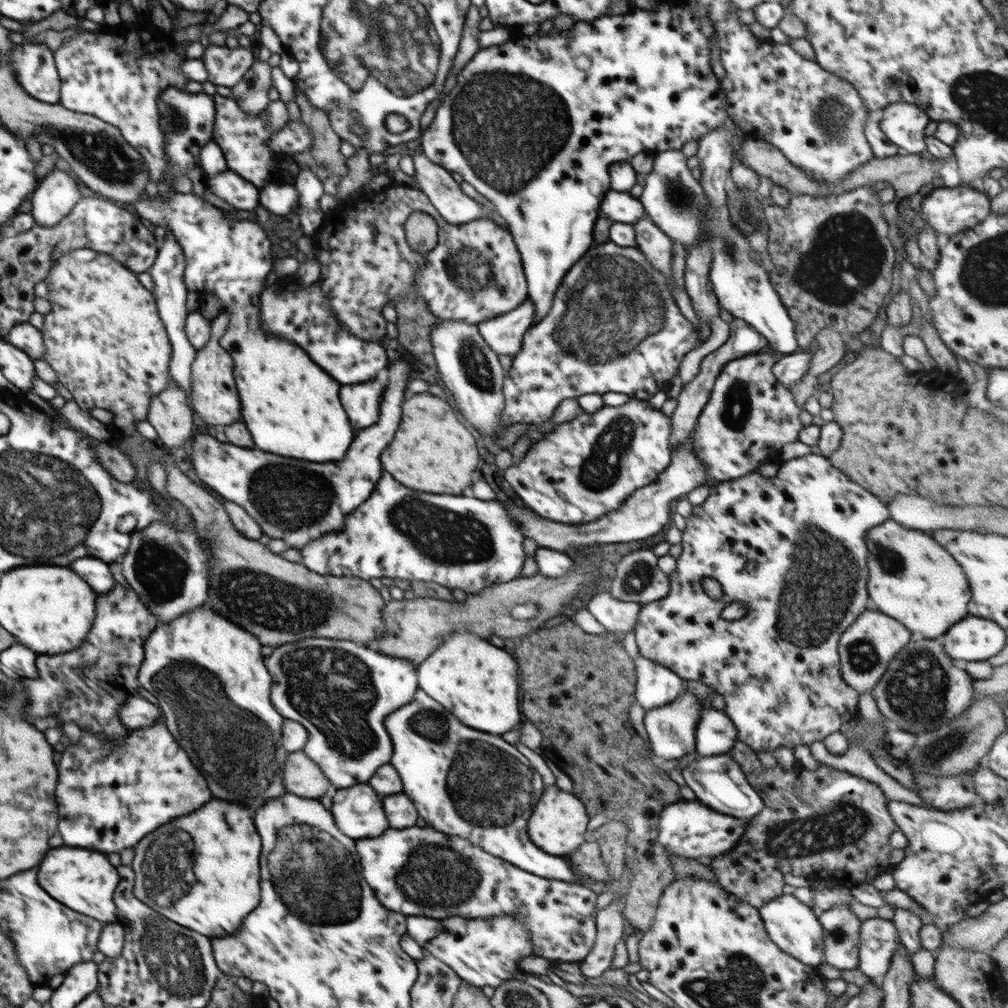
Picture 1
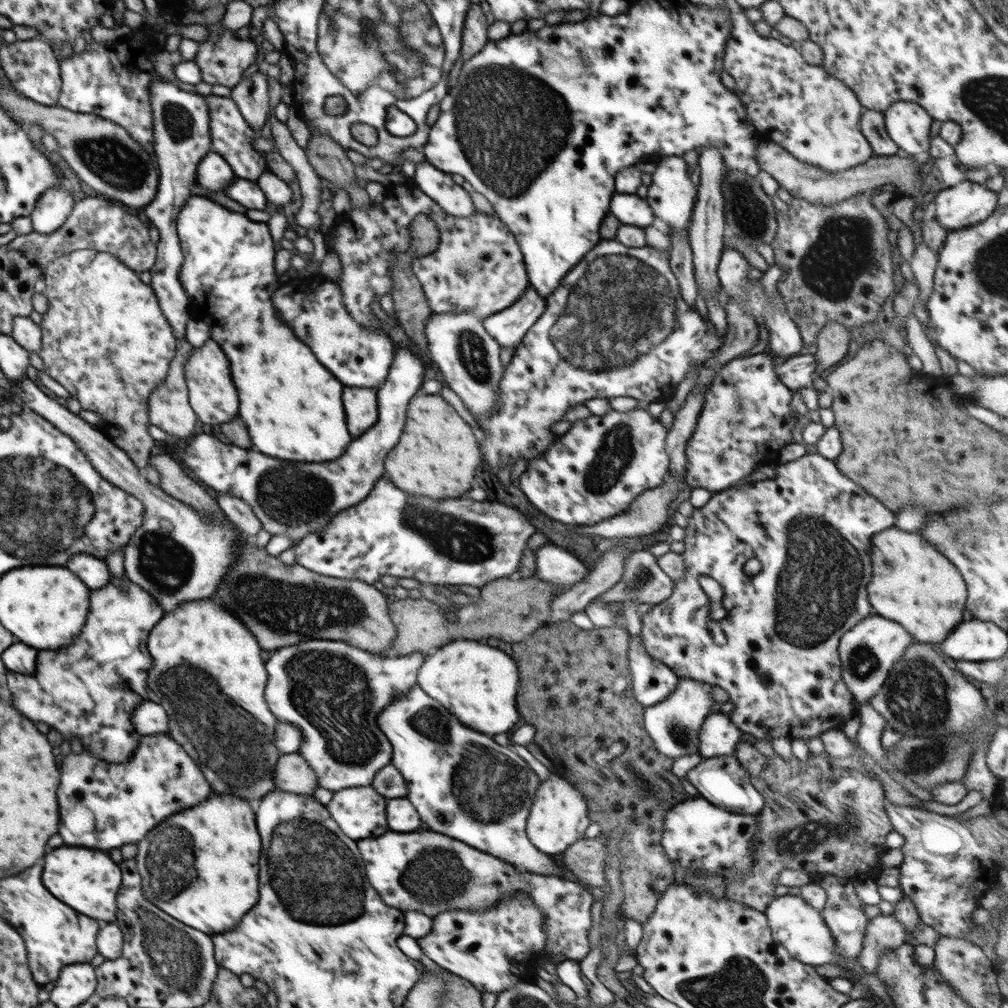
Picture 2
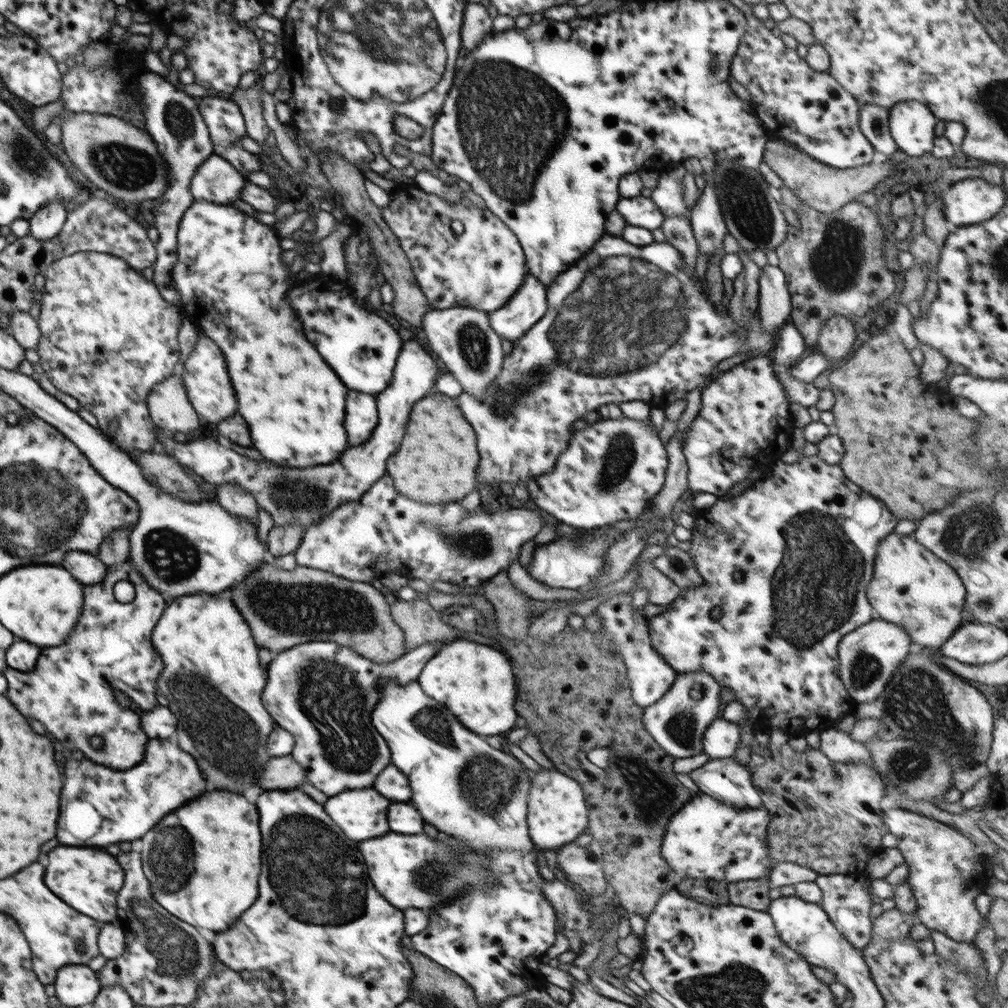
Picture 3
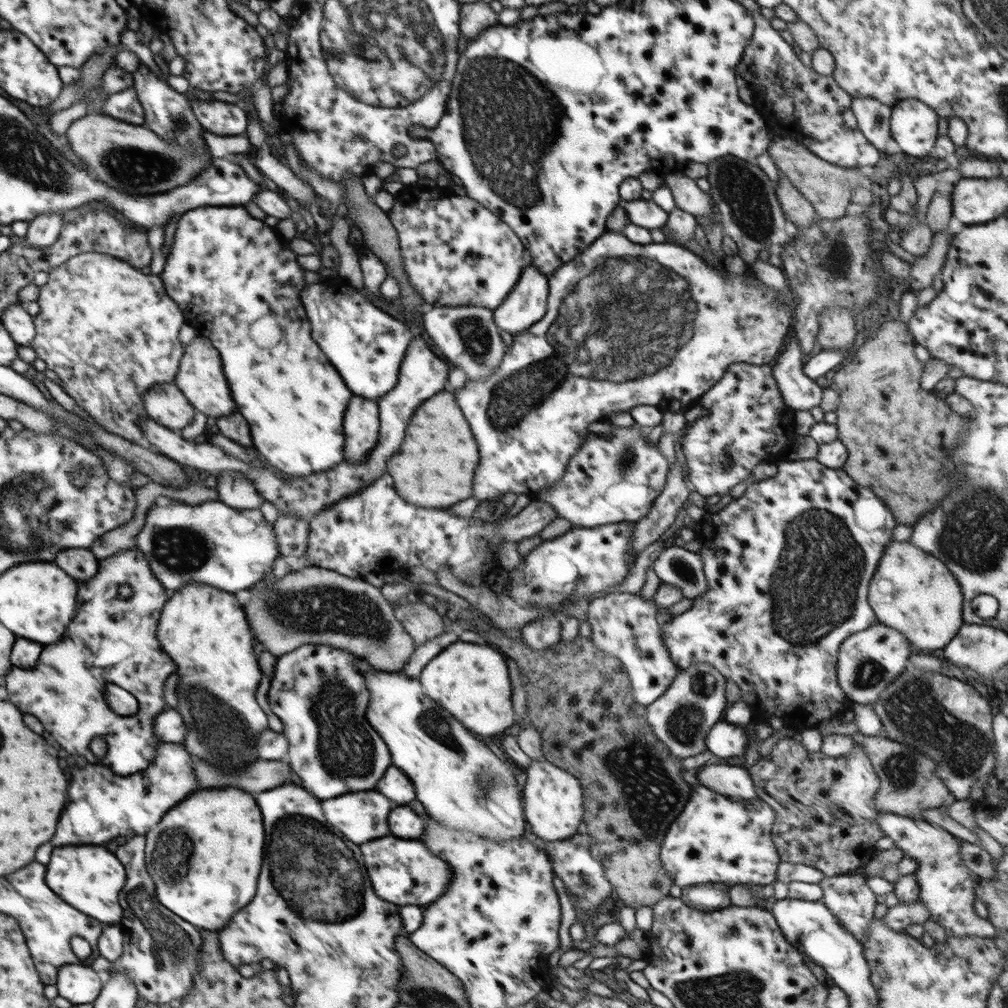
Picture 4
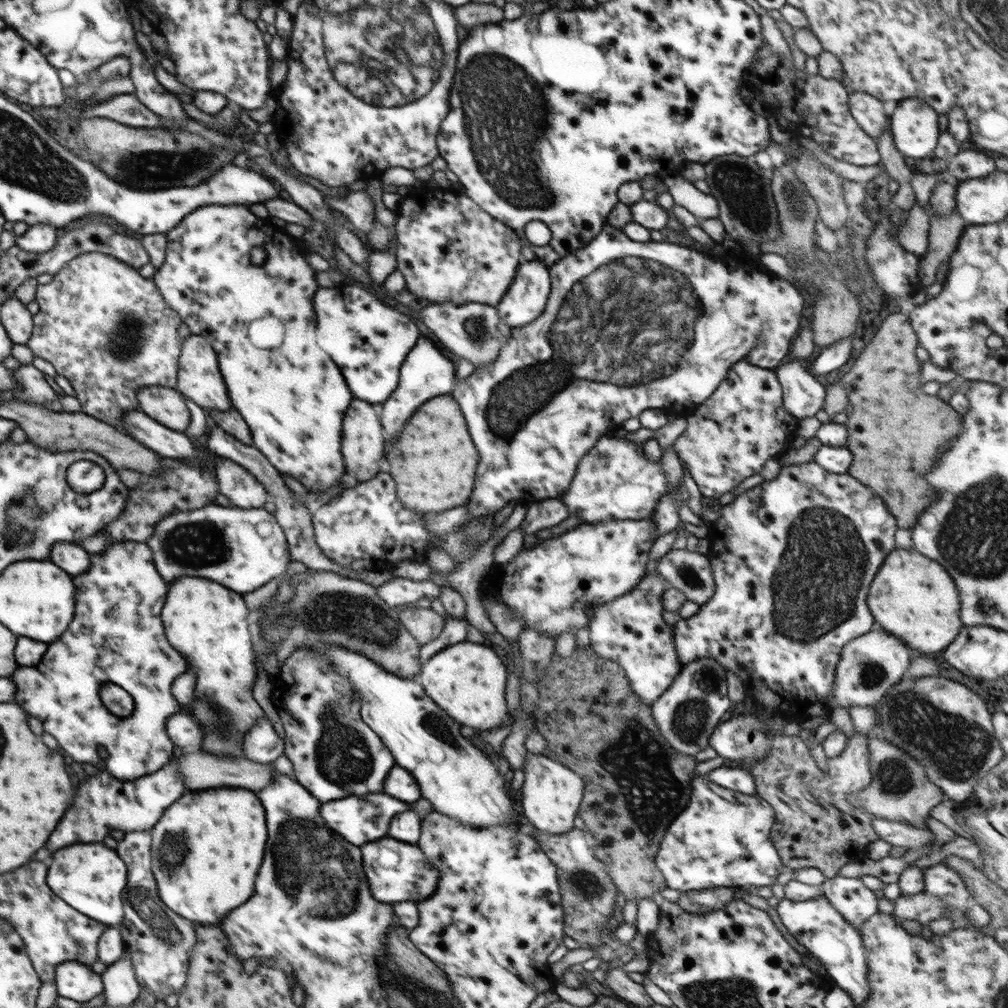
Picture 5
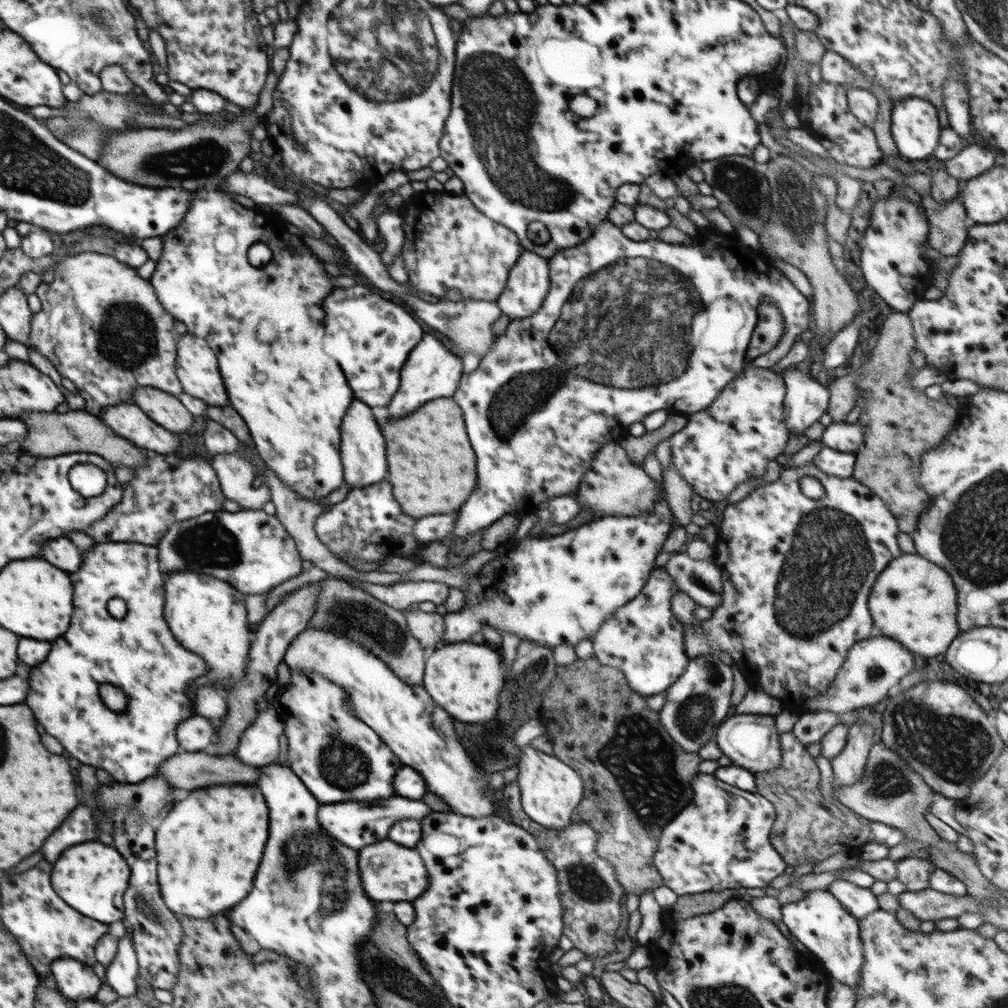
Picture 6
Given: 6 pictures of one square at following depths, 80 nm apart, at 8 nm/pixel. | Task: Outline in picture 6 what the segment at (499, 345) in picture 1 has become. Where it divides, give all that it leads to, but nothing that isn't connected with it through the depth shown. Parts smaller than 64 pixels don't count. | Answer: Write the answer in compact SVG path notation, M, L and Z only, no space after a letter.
M522 248L509 273L508 282L496 300L498 306L510 320L531 317L540 308L551 285L549 260Z

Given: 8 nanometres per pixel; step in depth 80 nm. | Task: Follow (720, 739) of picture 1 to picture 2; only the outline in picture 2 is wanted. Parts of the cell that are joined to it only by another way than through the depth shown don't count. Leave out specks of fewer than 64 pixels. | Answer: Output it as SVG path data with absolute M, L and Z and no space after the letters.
M721 712L710 713L699 730L699 753L704 759L734 755L741 735L729 716Z

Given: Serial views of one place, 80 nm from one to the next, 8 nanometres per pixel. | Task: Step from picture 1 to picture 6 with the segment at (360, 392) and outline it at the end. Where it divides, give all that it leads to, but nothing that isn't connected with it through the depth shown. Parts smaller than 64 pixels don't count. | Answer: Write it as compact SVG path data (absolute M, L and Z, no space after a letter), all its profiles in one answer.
M354 399L348 408L348 414L342 422L342 440L340 445L341 463L345 485L349 489L362 489L380 482L386 476L386 454L384 438L372 414L372 407L361 400Z

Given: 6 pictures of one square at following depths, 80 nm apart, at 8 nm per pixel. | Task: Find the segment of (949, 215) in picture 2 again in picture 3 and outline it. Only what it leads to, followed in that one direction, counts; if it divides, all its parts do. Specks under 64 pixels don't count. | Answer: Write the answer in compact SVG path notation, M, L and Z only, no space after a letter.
M980 178L956 181L938 198L948 222L959 227L984 222L998 214L1007 203L1003 185Z

